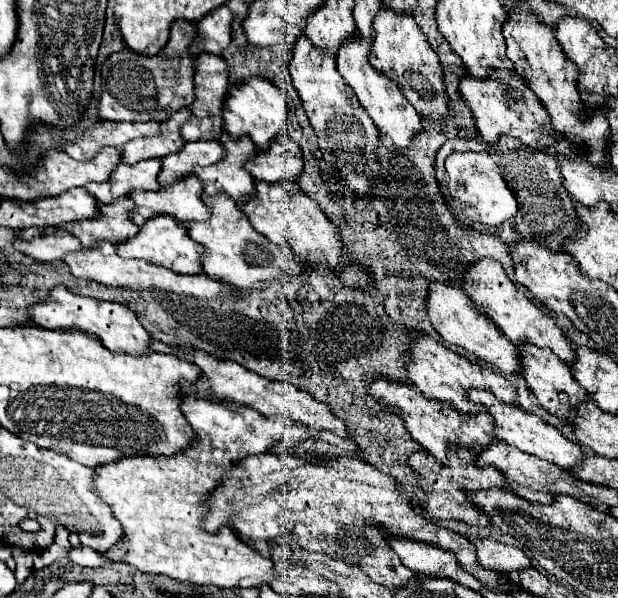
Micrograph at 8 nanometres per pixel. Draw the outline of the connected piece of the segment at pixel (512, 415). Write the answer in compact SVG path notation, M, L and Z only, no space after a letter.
M468 390L468 398L474 404L486 406L486 412L490 412L490 416L494 418L494 428L496 428L494 434L498 440L504 440L504 442L520 448L522 452L528 452L528 454L534 454L548 462L554 462L562 470L568 470L574 466L576 460L582 460L582 450L578 444L564 438L558 428L544 422L540 416L522 410L518 404L506 404L506 402L498 400L492 392L486 392L486 390Z

